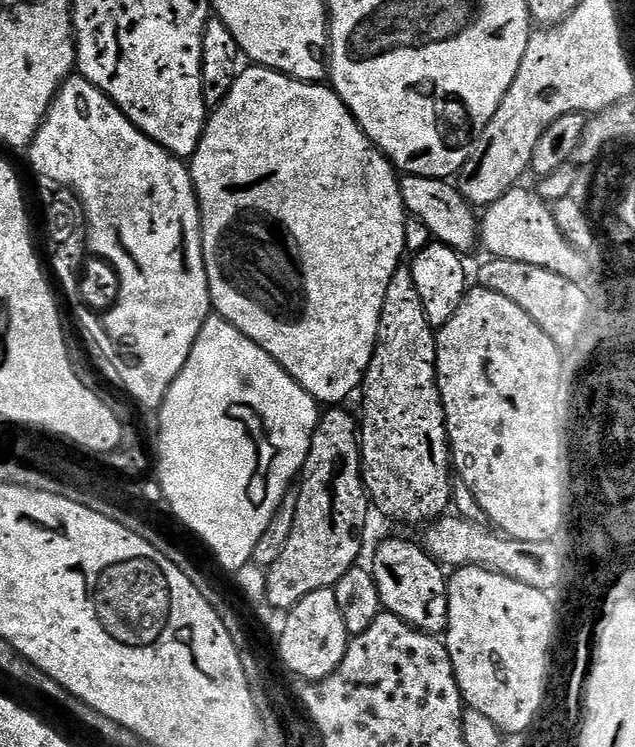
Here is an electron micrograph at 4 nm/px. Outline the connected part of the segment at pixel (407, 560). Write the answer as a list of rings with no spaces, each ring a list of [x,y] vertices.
[[[408,540],[382,541],[372,556],[370,571],[378,586],[383,611],[402,618],[402,622],[420,632],[439,637],[448,630],[449,577],[445,569],[419,543],[416,544]]]

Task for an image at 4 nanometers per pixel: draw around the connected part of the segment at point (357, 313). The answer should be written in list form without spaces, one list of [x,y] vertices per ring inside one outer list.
[[[248,66],[241,71],[234,86],[230,86],[230,94],[226,94],[217,108],[211,109],[198,150],[190,158],[190,171],[200,207],[200,237],[215,315],[246,334],[250,342],[262,346],[262,350],[266,350],[266,354],[270,354],[270,358],[274,358],[274,362],[278,362],[278,366],[282,366],[282,370],[286,370],[286,374],[290,374],[290,378],[294,378],[294,382],[298,382],[298,386],[302,386],[302,390],[306,390],[306,394],[313,396],[321,405],[343,405],[344,399],[363,385],[376,349],[382,306],[386,302],[386,286],[390,286],[390,278],[394,278],[402,266],[403,260],[400,259],[406,256],[404,243],[409,213],[400,193],[397,169],[358,126],[340,95],[332,91],[327,83],[307,84],[269,68]]]

